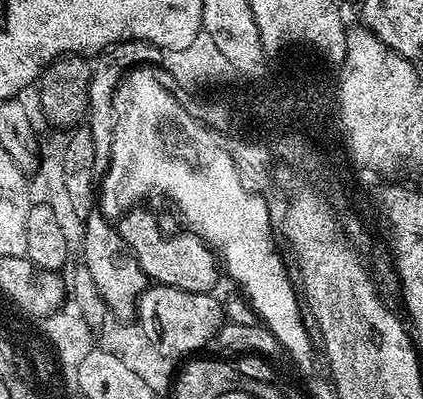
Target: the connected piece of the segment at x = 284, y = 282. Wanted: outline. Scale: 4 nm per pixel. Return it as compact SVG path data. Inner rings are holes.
M136 68L129 71L118 85L114 93L115 130L111 137L113 155L109 158L109 171L104 171L103 185L99 190L99 213L102 218L119 220L128 210L140 207L144 198L170 198L177 205L179 213L185 217L190 231L202 238L219 255L223 270L234 278L246 300L253 306L258 319L279 340L282 351L302 370L309 374L313 370L313 338L305 331L305 322L301 319L303 306L299 294L293 291L293 282L277 255L277 246L273 243L274 223L265 226L265 210L270 206L261 206L257 198L249 198L245 190L241 190L241 182L237 182L237 174L233 174L233 166L229 166L229 158L225 154L217 154L217 150L209 150L205 146L205 138L197 138L197 134L189 134L193 142L184 144L177 154L183 158L169 158L173 154L173 142L169 142L169 127L173 123L181 126L185 122L186 107L181 107L173 99L173 94L152 74L149 68Z

